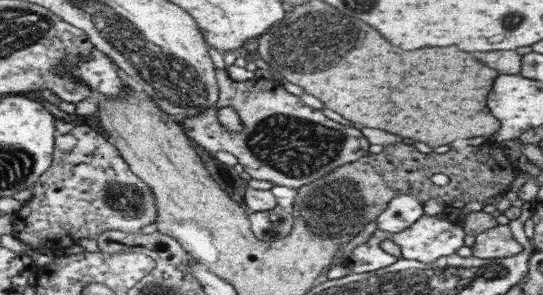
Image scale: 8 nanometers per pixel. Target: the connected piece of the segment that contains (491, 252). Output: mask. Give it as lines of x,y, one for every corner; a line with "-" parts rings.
497,225
474,236
470,248
471,256
492,259
515,255
522,246
512,237
508,225

